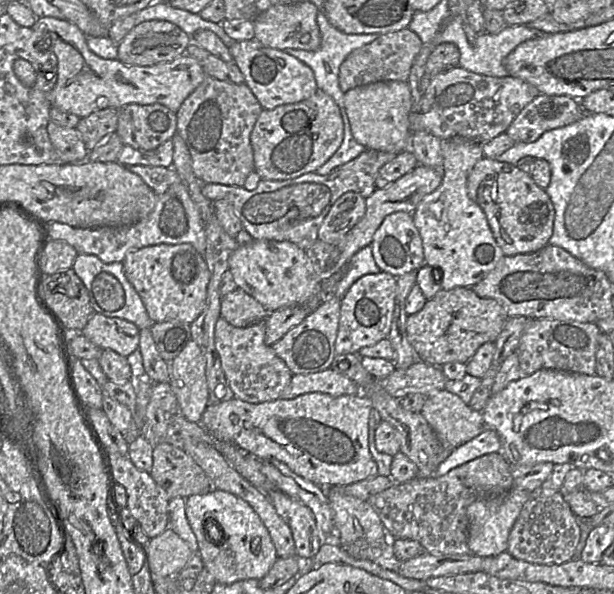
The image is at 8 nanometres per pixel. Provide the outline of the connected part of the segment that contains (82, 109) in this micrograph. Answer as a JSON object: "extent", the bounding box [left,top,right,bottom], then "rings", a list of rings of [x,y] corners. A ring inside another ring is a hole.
{"extent":[33,17,206,118],"rings":[[[38,17],[33,30],[42,31],[43,40],[39,41],[39,64],[49,66],[56,73],[55,83],[48,94],[51,106],[80,118],[104,108],[120,109],[128,104],[161,104],[173,112],[177,112],[185,99],[196,90],[206,78],[206,73],[200,63],[187,53],[171,62],[159,63],[152,66],[127,65],[118,59],[105,59],[93,53],[87,45],[87,36],[75,24],[66,19],[54,17]]]}

